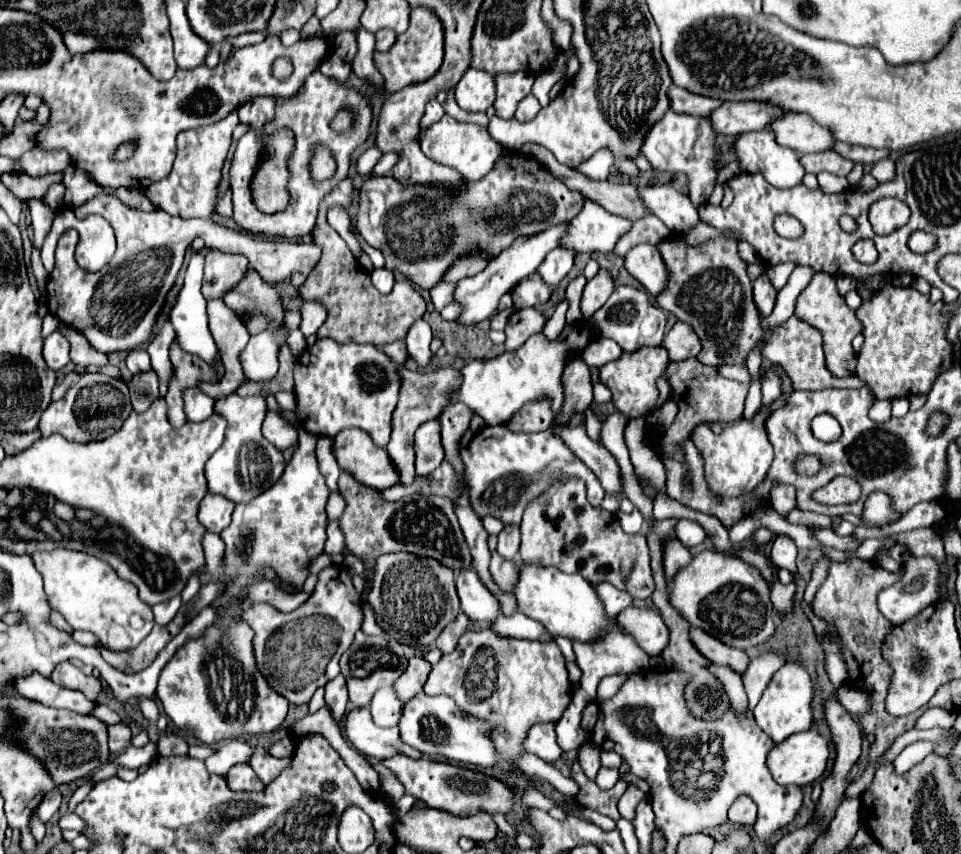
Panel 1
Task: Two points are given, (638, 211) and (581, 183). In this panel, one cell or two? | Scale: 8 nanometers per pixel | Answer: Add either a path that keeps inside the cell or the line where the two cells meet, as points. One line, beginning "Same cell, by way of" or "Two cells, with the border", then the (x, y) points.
Same cell, by way of (612, 196)

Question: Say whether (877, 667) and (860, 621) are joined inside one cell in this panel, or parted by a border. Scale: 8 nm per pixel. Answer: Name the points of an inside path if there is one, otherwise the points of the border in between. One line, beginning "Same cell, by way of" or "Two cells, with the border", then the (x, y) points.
Same cell, by way of (870, 644)

